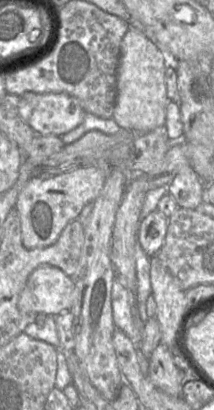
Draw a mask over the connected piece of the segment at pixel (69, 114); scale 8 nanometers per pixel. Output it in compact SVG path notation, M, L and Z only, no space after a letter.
M24 93L17 113L37 135L58 137L79 126L86 115L78 100L65 93Z

